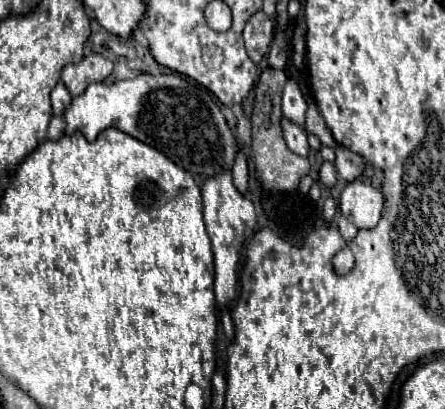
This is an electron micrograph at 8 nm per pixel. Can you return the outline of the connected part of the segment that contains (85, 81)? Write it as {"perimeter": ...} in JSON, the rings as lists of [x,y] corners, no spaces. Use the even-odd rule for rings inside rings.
{"perimeter":[[[87,53],[83,61],[69,63],[61,71],[61,81],[67,85],[73,97],[81,95],[89,83],[105,81],[113,73],[113,61],[105,59],[99,53]]]}

